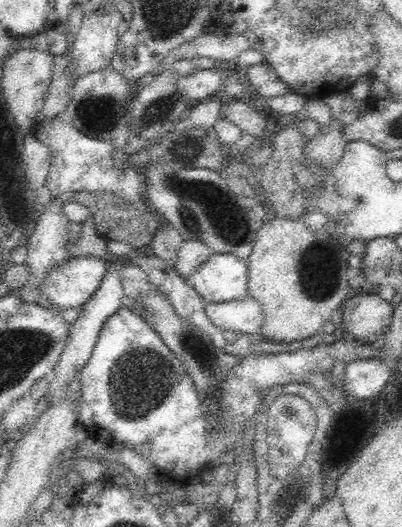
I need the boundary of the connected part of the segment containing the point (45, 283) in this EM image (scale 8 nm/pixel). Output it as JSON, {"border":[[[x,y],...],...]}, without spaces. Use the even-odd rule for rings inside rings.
{"border":[[[70,257],[50,268],[39,285],[40,296],[51,305],[78,309],[92,297],[109,266],[95,257]]]}

